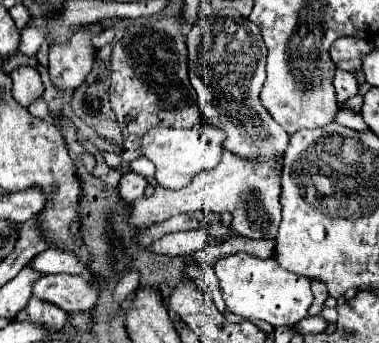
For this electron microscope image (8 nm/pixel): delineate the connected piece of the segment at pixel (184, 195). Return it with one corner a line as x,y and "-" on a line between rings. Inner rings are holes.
224,151
222,161
212,171
198,173
190,185
180,191
156,187
152,197
142,197
130,203
130,217
128,225
136,229
150,227
154,223
162,223
178,213
192,213
192,211
228,211
232,213
232,231
248,239
274,239
278,233
278,225
282,219
280,207
280,165
278,159
244,159
230,151

